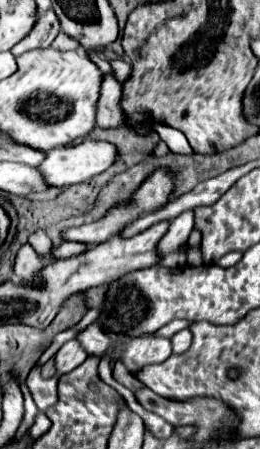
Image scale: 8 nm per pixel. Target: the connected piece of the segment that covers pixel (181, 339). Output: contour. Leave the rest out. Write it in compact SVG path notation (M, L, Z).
M183 329L183 331L175 333L175 335L171 337L173 355L181 355L181 353L185 353L185 349L191 345L191 341L193 341L193 335L191 335L189 329Z

